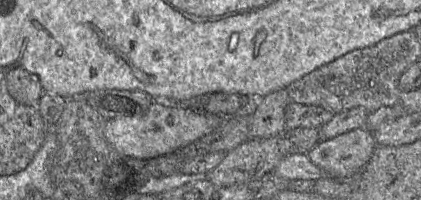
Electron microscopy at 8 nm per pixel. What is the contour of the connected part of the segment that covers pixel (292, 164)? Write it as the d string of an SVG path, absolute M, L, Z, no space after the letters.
M307 154L286 155L274 169L273 175L282 181L318 180L325 173L311 162Z

